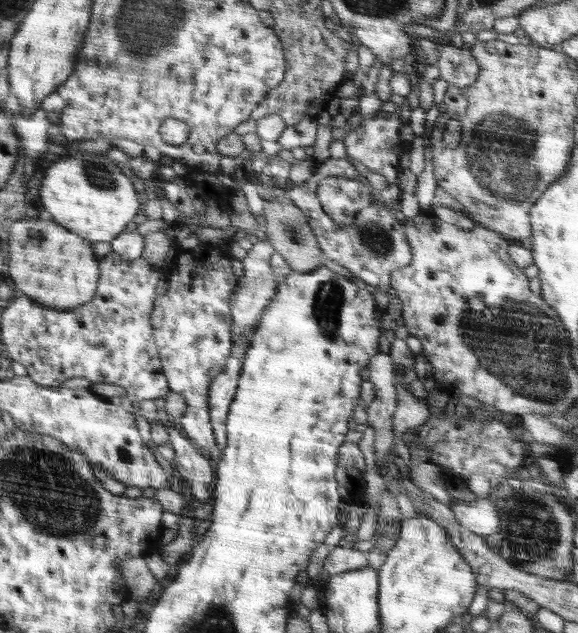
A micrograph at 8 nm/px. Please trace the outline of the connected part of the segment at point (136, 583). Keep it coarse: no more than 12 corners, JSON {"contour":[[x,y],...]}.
{"contour":[[144,558],[118,562],[130,598],[146,601],[156,585]]}

